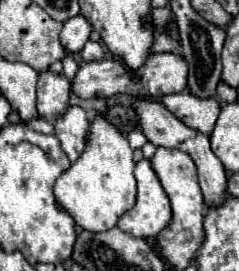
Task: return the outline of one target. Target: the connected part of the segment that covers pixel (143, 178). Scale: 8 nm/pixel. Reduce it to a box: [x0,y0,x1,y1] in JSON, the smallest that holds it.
[119,160,171,238]

